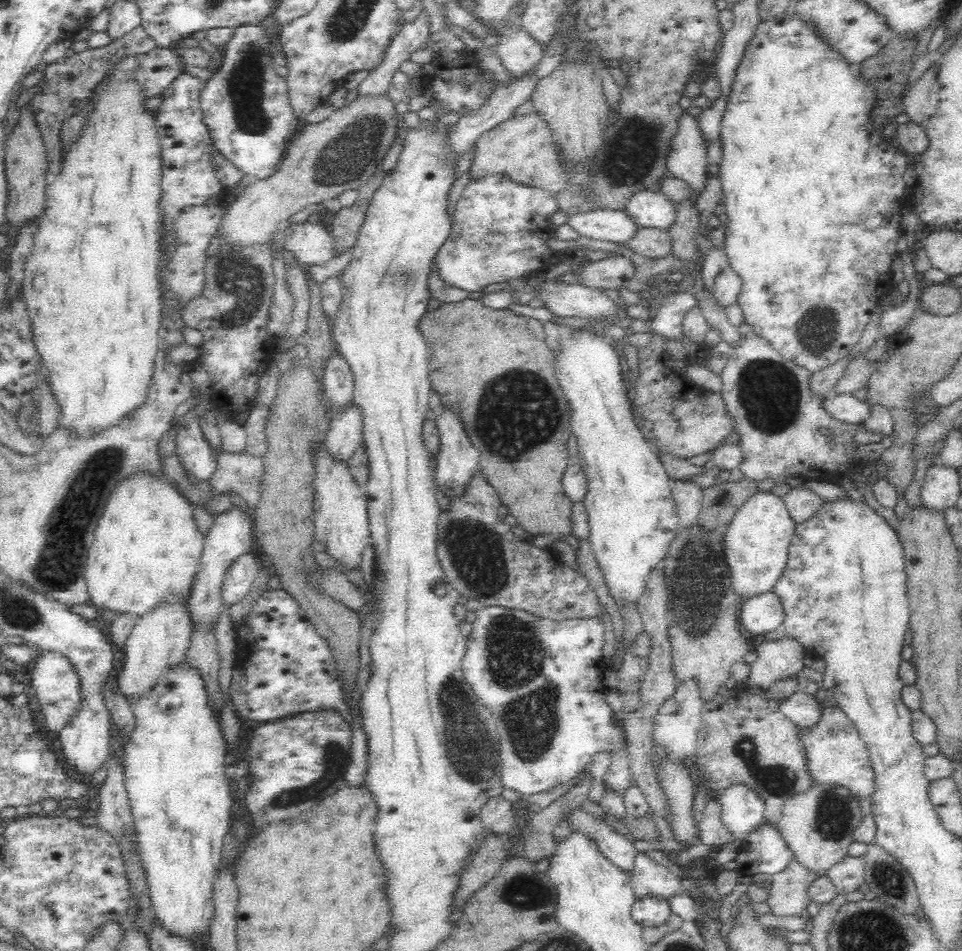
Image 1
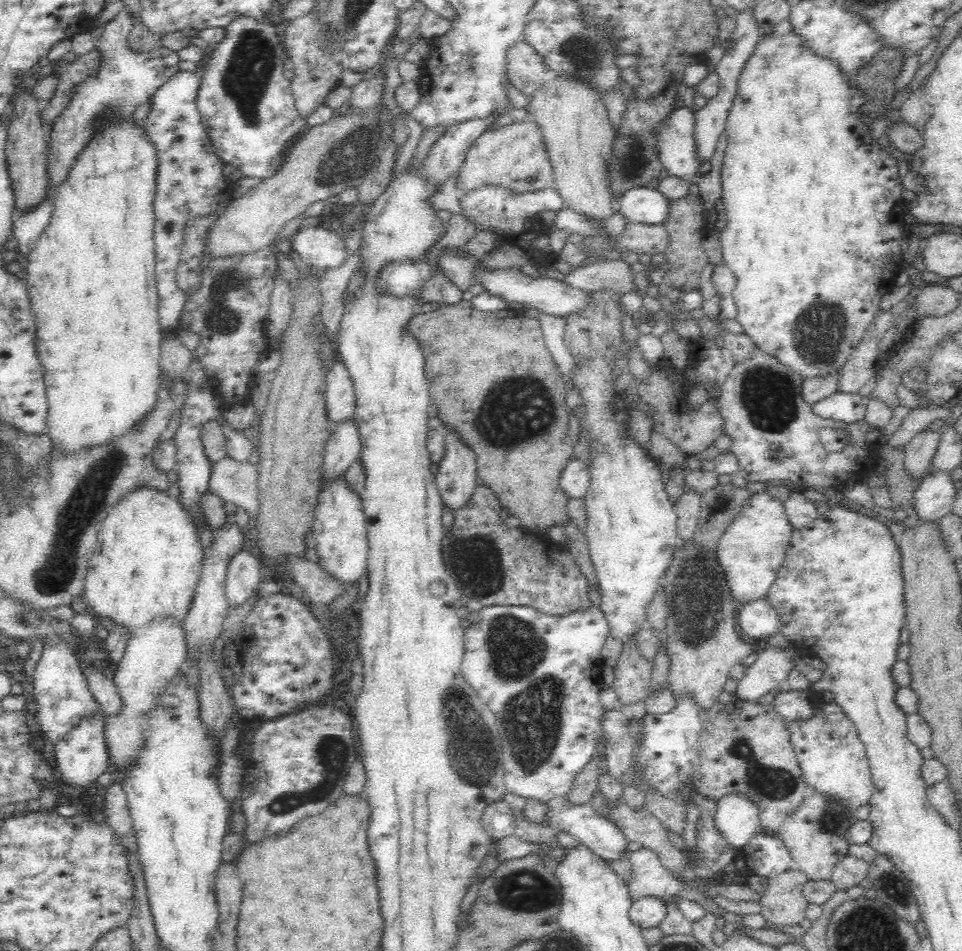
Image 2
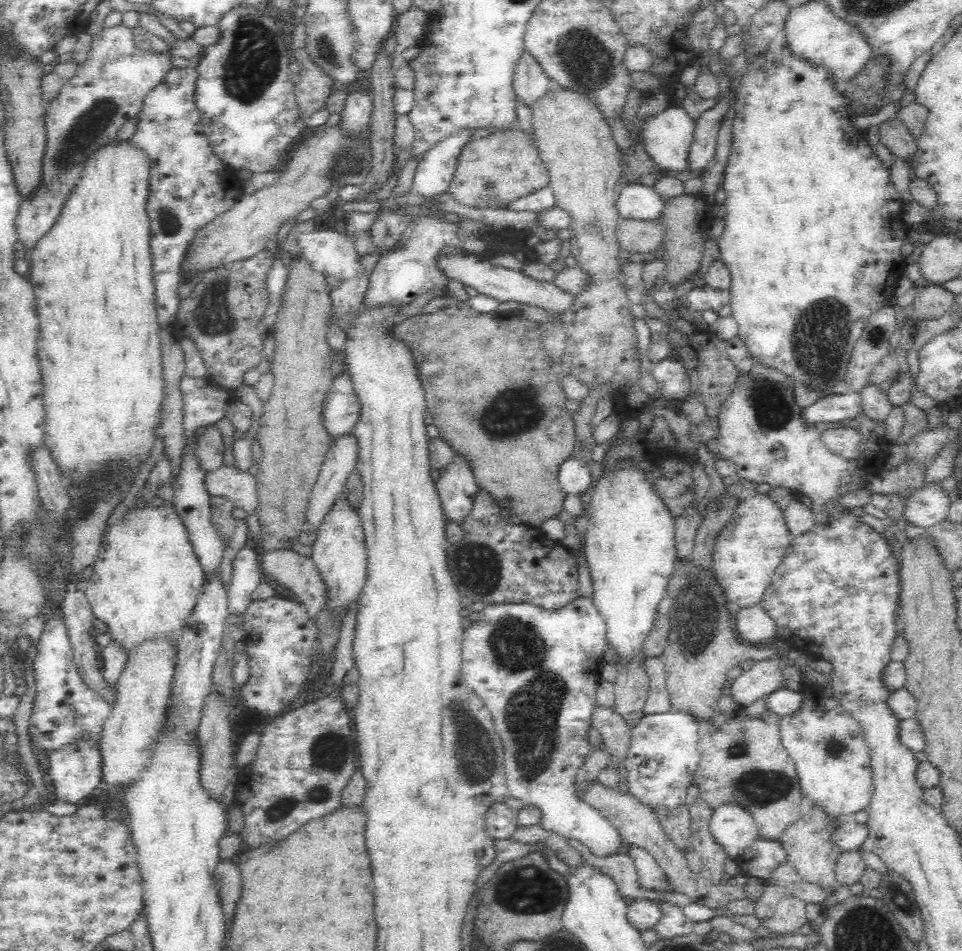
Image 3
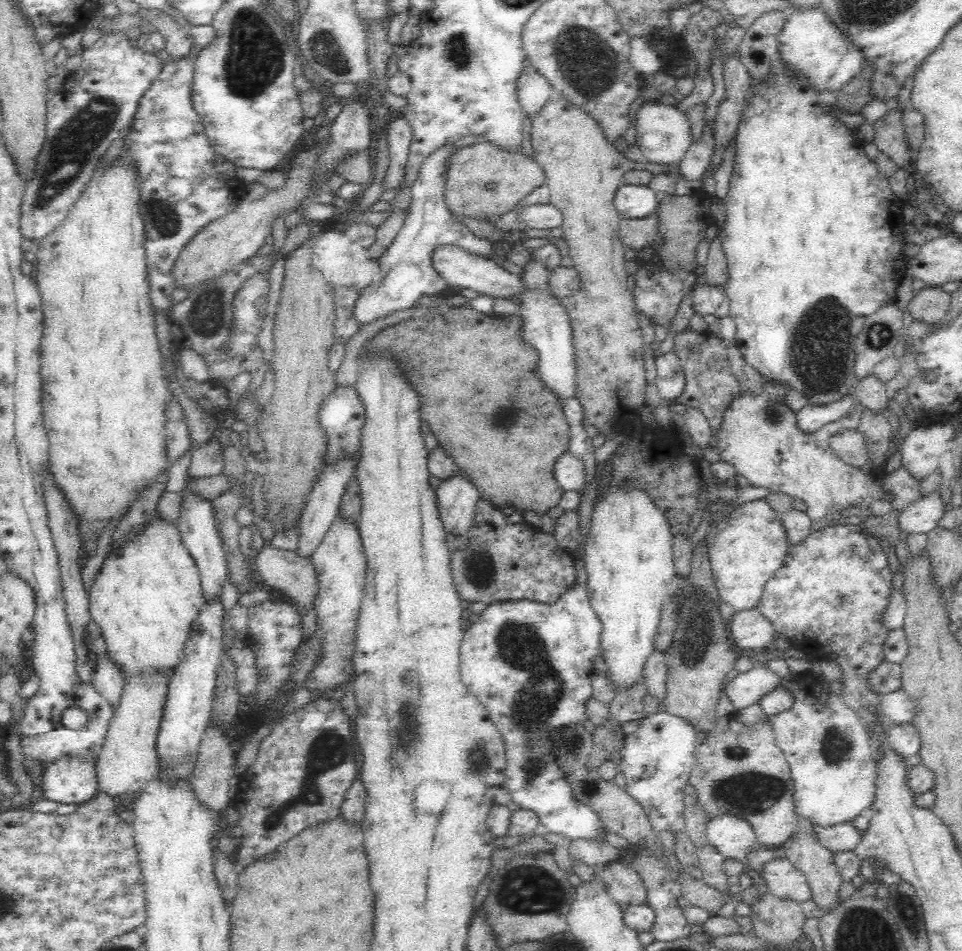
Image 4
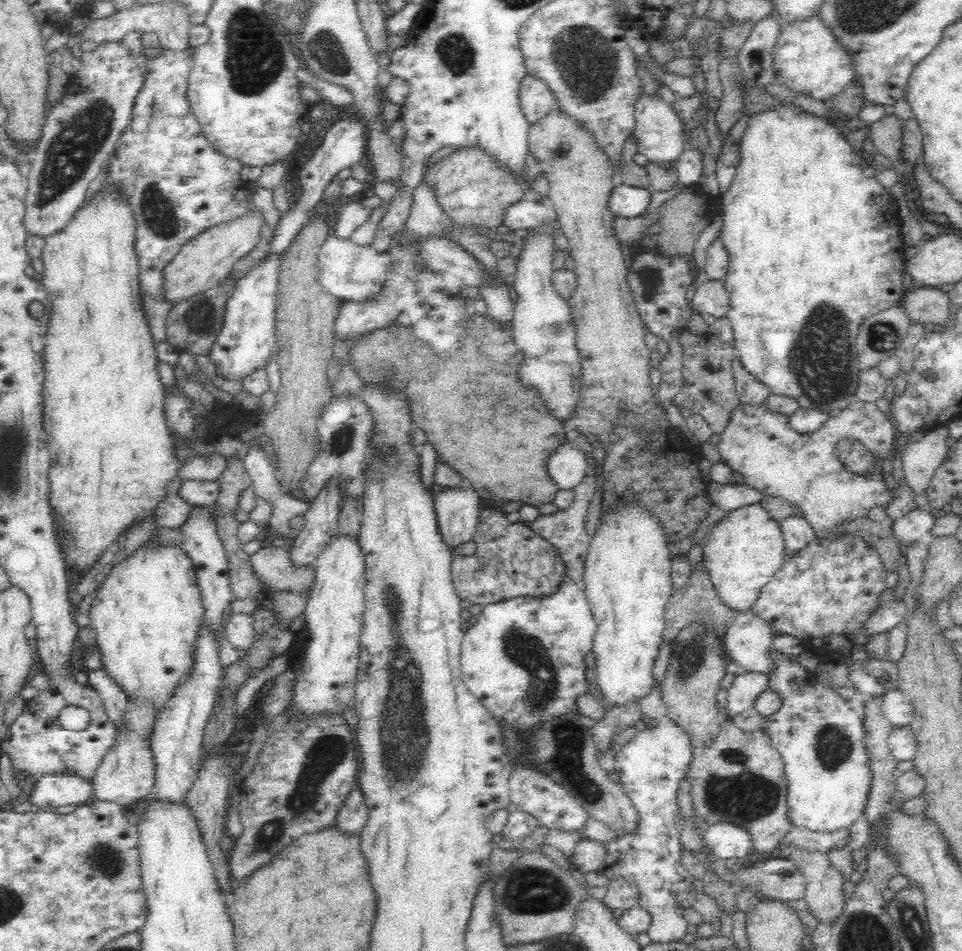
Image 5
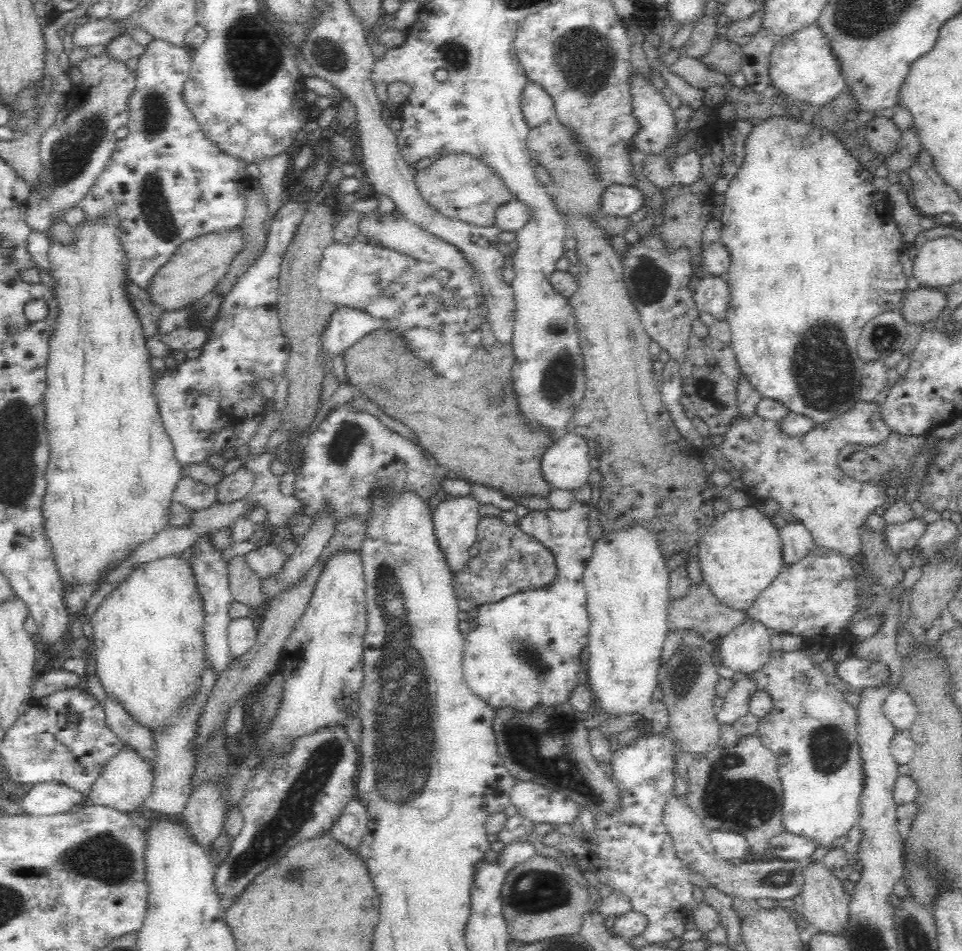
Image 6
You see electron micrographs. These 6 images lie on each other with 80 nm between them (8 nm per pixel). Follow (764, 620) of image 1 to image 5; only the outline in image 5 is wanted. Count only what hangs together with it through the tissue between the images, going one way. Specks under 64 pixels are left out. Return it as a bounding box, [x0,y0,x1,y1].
[723,610,776,671]

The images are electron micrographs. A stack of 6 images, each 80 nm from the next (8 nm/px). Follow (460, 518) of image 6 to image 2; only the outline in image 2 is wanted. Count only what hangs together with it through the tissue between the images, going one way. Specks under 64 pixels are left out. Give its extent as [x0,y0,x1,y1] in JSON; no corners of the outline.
[435,425,478,510]

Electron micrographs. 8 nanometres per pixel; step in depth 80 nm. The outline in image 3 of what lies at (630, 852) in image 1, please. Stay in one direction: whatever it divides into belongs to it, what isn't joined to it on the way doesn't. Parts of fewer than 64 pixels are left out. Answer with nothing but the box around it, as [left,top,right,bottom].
[461,596,625,857]

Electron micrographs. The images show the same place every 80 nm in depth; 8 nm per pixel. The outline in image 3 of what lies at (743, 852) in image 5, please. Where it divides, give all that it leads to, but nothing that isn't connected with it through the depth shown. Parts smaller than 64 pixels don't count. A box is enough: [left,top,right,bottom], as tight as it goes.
[710,802,759,858]

